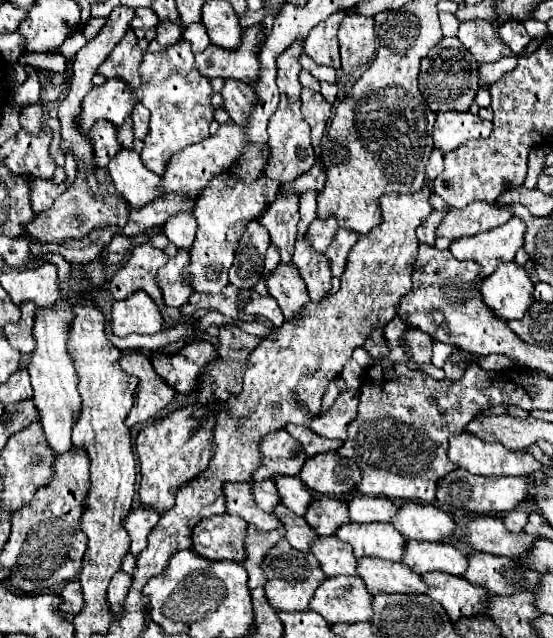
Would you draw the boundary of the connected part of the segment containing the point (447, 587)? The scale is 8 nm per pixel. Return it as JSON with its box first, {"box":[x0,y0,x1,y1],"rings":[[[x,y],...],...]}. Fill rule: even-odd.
{"box":[421,572,489,622],"rings":[[[429,572],[421,578],[427,584],[425,594],[437,600],[453,622],[461,616],[481,614],[485,610],[489,594],[485,588],[479,588],[461,576],[449,576],[445,572]]]}

